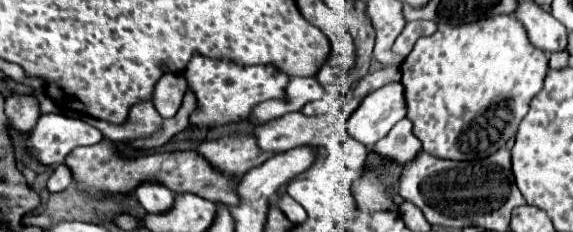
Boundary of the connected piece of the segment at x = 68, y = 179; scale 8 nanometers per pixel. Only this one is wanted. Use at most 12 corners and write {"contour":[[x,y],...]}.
{"contour":[[58,165],[48,181],[50,193],[74,183],[68,165]]}

